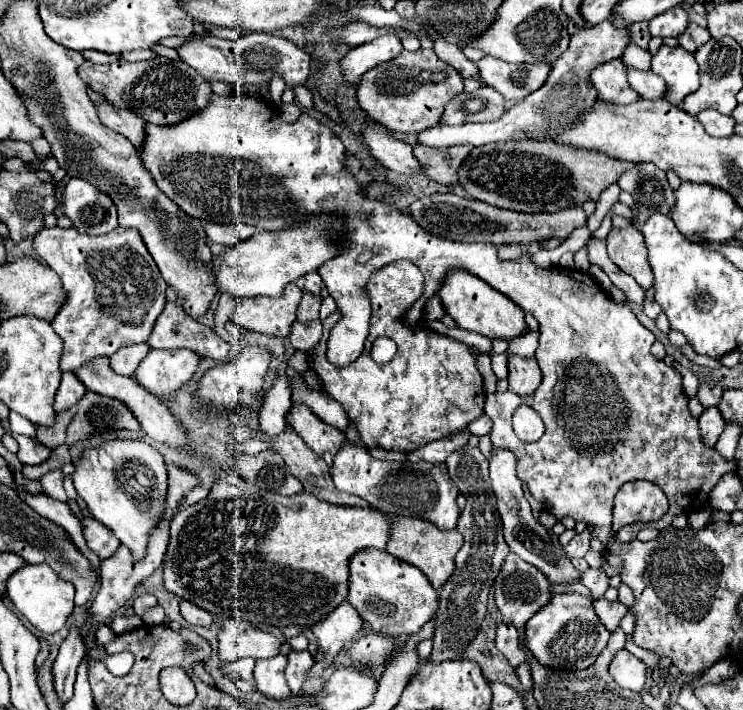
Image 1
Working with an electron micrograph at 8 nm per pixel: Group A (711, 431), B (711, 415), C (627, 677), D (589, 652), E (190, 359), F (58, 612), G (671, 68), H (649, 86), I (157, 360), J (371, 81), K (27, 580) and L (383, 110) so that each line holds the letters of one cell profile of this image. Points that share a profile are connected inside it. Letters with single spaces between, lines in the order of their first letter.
A B
C
D
E I
F K
G
H
J L

